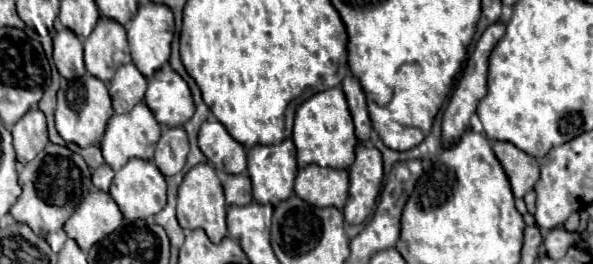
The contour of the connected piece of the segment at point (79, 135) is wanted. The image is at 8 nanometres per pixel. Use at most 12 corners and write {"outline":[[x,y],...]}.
{"outline":[[63,80],[55,124],[65,142],[99,144],[113,116],[107,84]]}

